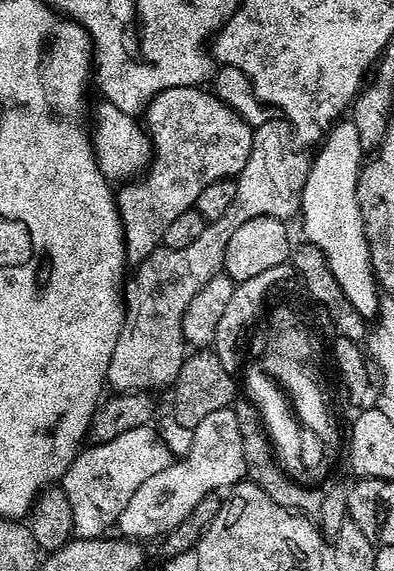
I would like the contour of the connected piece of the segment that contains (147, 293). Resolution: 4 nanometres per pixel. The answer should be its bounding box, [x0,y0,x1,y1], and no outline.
[109,120,310,393]

